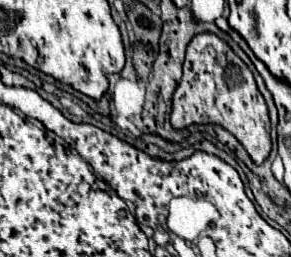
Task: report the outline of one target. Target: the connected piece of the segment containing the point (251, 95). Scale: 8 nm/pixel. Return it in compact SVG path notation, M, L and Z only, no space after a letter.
M212 32L196 34L186 48L184 76L172 96L170 122L174 128L220 124L240 140L256 164L262 164L270 154L270 118L256 80L234 50Z

